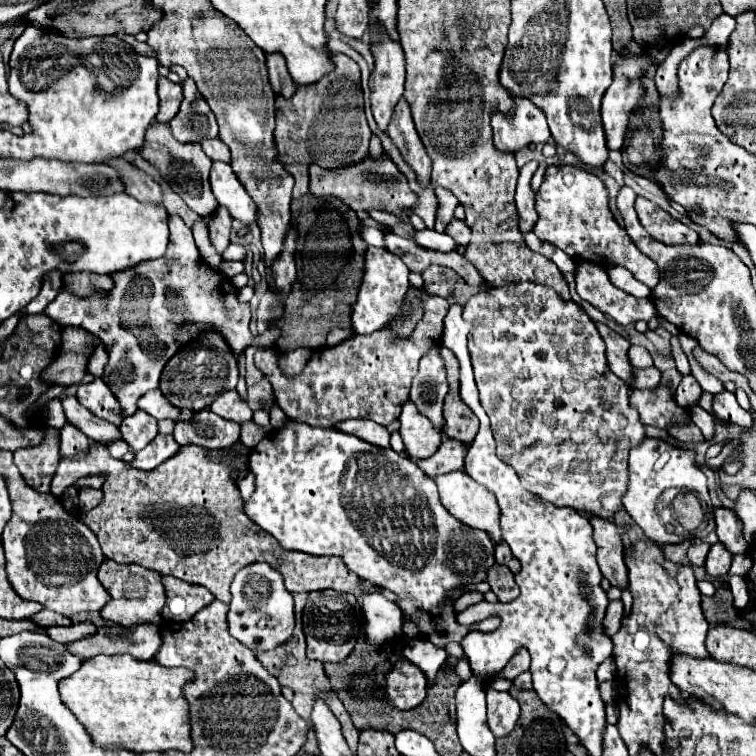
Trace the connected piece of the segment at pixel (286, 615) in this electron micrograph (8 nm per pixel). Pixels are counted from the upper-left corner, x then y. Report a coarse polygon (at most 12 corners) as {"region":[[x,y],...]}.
{"region":[[268,564],[232,582],[230,634],[254,654],[284,644],[294,602]]}

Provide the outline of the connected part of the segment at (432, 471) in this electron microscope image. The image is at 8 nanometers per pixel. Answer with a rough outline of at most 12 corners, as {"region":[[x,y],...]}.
{"region":[[442,436],[438,452],[418,462],[432,478],[462,470],[466,444]]}

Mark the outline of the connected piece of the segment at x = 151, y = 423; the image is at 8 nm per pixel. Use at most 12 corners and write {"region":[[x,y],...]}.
{"region":[[138,410],[122,422],[122,438],[140,452],[156,438],[152,416]]}

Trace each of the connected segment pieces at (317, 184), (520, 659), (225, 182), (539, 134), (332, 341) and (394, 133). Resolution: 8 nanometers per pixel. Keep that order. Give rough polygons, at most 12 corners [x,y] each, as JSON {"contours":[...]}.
{"contours":[[[386,156],[310,166],[310,192],[338,196],[358,216],[406,216],[418,202]],[[518,648],[516,656],[494,679],[513,680],[530,666],[526,648]],[[214,162],[212,192],[232,218],[256,224],[256,204],[232,172]],[[514,98],[514,112],[492,112],[494,146],[520,152],[551,133],[536,104]],[[334,328],[328,334],[326,346],[336,346],[348,340],[354,332]],[[402,98],[388,124],[388,136],[428,184],[432,162]]]}

